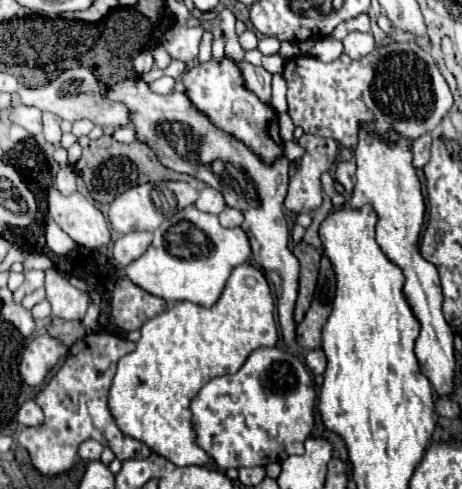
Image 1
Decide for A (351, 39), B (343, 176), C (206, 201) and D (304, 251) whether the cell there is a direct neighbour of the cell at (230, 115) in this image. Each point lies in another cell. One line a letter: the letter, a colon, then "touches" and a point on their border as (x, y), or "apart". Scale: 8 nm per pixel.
A: apart
B: apart
C: apart
D: apart

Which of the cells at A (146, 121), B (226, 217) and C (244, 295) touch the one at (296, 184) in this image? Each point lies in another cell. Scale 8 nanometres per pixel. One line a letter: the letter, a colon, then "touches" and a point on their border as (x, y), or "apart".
A: touches (287, 188)
B: apart
C: apart

